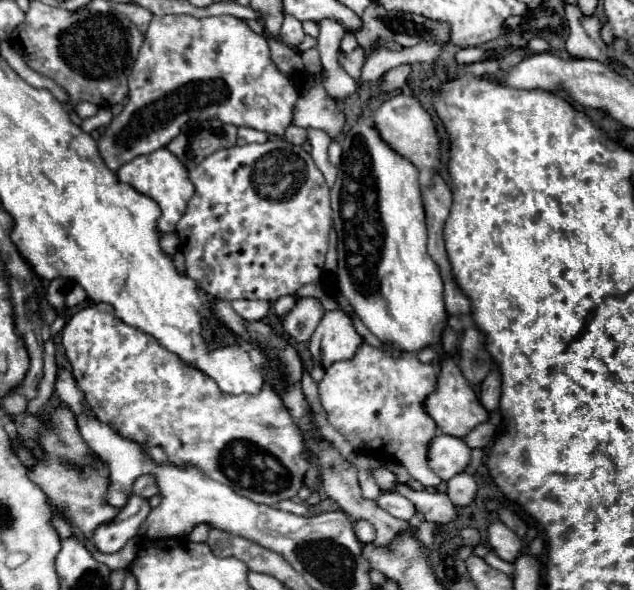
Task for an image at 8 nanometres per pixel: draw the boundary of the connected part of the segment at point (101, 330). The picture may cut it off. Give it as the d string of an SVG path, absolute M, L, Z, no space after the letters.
M104 302L78 310L64 326L62 344L88 406L122 436L146 448L162 446L168 460L176 466L184 466L184 460L190 460L190 464L198 466L206 476L230 486L236 494L256 504L276 506L282 500L296 498L310 462L304 458L306 450L298 426L268 382L264 382L258 394L226 394L210 376L168 352L156 338L120 322L114 316L114 308Z

